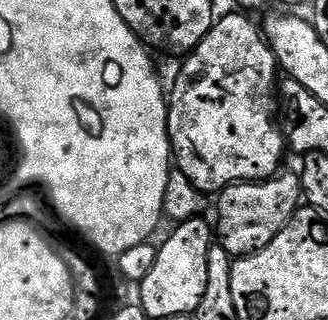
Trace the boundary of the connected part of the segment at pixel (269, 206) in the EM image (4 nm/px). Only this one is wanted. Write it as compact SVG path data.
M284 173L271 177L268 181L238 183L236 185L228 185L226 189L221 190L215 201L215 213L217 209L215 237L220 245L229 252L230 257L234 259L249 257L251 254L259 252L263 247L267 247L267 243L271 243L271 239L275 239L275 235L279 235L279 231L283 231L285 224L297 212L303 201L301 196L301 178L294 174L292 177L291 174Z

